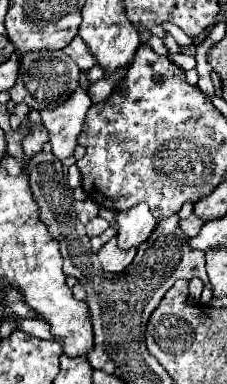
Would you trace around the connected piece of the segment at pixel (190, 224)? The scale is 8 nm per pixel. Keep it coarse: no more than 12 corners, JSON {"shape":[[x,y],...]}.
{"shape":[[194,215],[180,221],[188,237],[200,233],[202,221]]}

